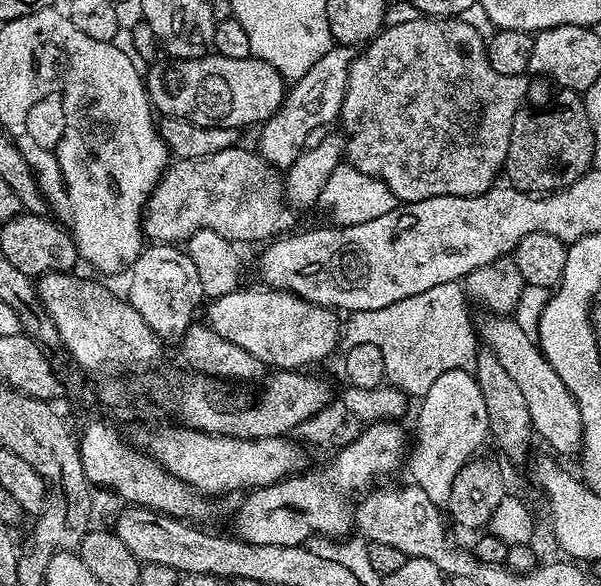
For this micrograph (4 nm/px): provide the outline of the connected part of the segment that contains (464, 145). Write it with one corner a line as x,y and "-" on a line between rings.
416,18
417,20
405,20
402,24
393,24
390,28
382,27
368,43
364,45
361,57
359,55
352,61
349,67
349,78
346,82
345,101
342,102
339,123
345,127
349,135
347,139
347,160
352,167
357,168
363,174
371,178
381,180
391,190
391,194
397,196
398,201
426,200
427,198
439,198
440,196
478,196
488,192
494,187
496,176
502,175
509,139
511,138
511,126
517,113
522,111
525,95
529,92
529,84
524,75
508,76
499,74
493,70
488,61
486,52
486,37
480,36
464,18

